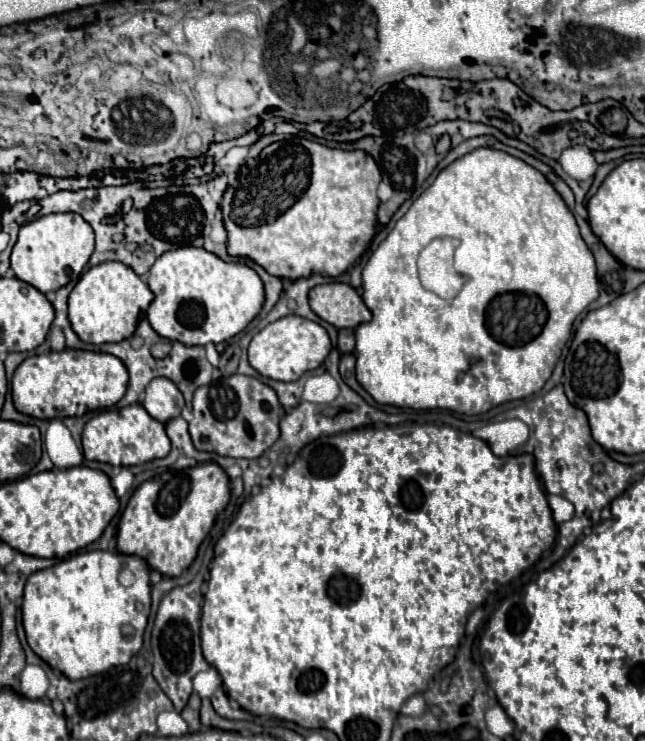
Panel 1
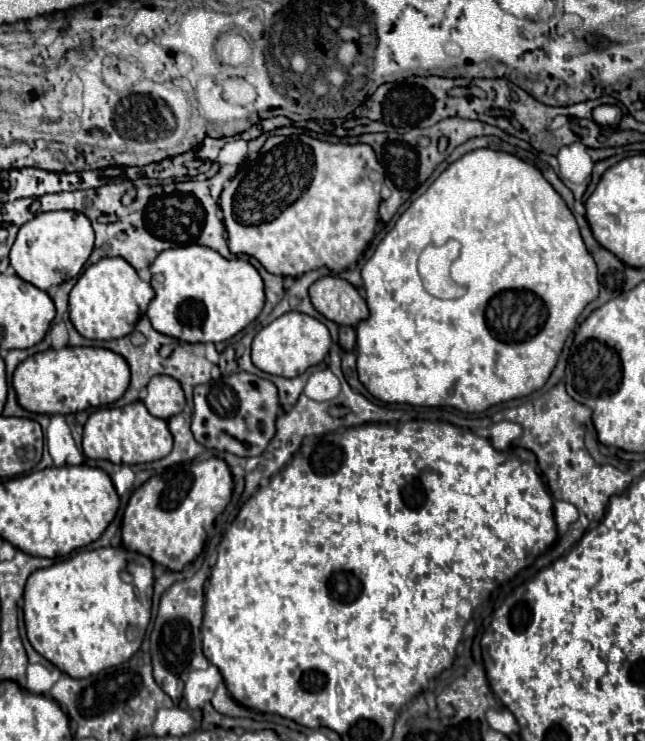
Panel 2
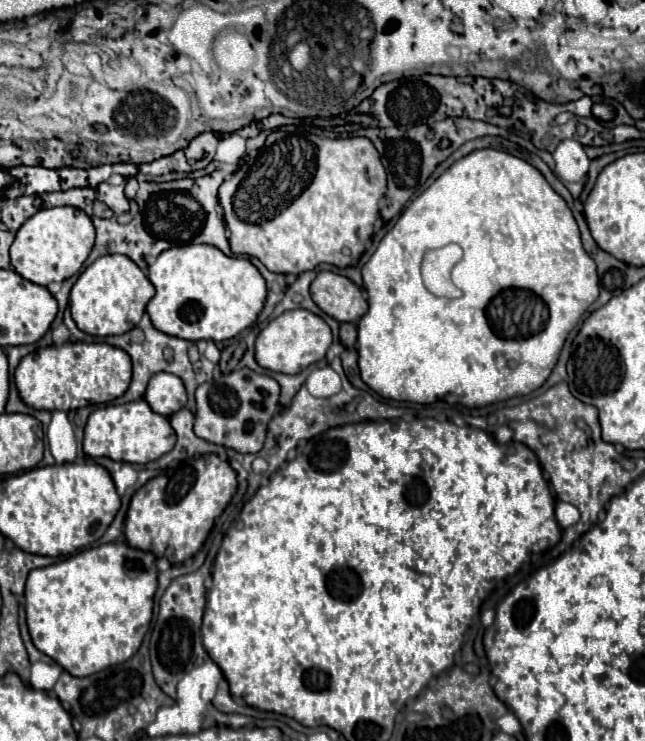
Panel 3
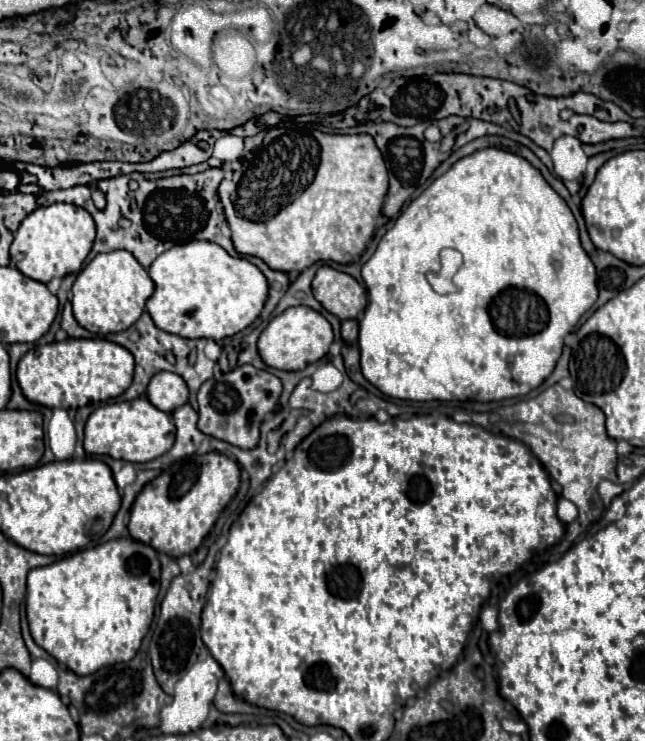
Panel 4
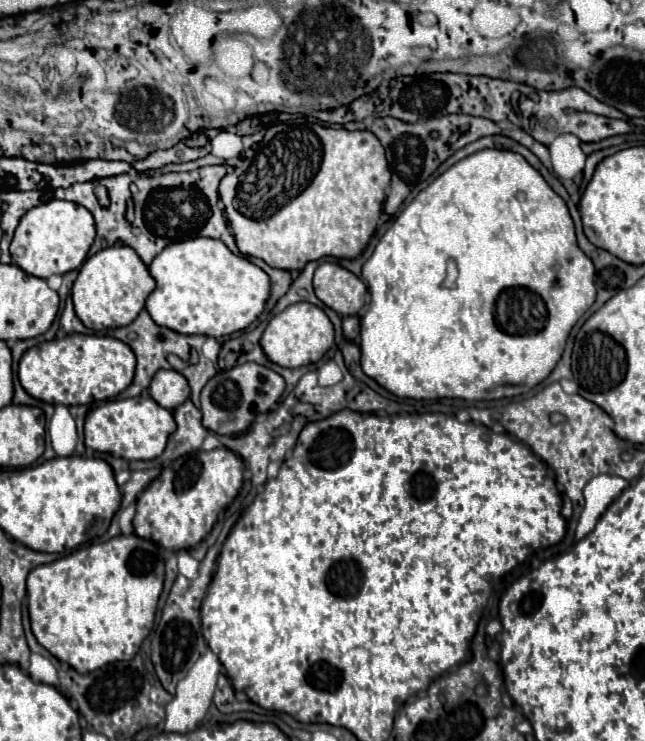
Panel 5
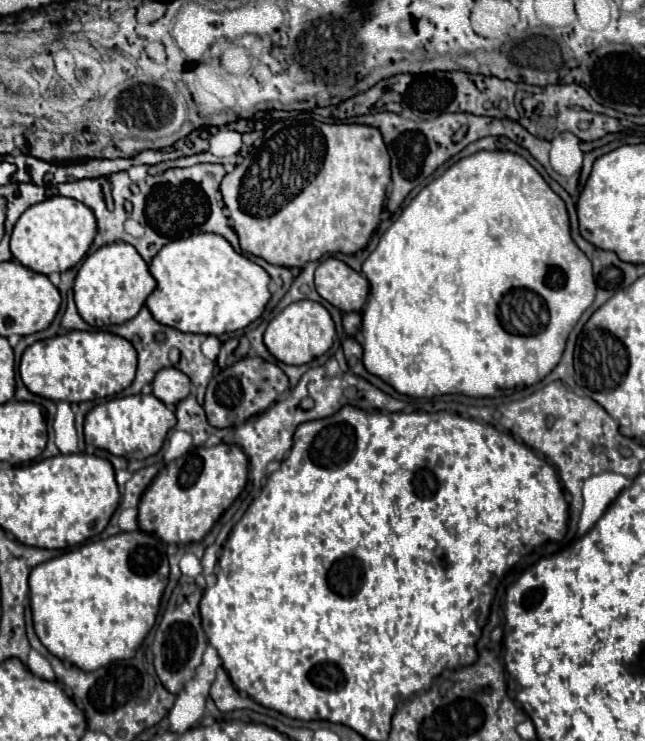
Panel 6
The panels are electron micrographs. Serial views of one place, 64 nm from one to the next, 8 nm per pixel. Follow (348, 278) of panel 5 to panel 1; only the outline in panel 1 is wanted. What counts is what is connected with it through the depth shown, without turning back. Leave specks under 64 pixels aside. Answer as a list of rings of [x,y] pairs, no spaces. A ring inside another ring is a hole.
[[[340,282],[314,286],[310,292],[310,308],[336,328],[356,328],[372,318],[360,294],[352,286]]]

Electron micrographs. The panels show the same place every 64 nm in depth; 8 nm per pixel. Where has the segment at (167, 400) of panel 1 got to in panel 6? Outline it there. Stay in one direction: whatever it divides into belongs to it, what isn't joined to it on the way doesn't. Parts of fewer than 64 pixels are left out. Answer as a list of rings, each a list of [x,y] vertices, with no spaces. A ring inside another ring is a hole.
[[[162,368],[152,382],[152,394],[164,402],[168,408],[176,406],[180,400],[184,400],[192,392],[192,384],[184,372],[176,368]]]

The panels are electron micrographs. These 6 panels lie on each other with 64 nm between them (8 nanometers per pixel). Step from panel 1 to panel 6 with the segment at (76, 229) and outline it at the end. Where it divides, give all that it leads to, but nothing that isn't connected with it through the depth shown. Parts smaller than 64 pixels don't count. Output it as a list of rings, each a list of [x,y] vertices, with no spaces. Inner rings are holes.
[[[54,196],[40,204],[30,206],[20,216],[10,238],[10,250],[16,262],[20,262],[32,272],[48,276],[52,272],[66,272],[76,264],[80,264],[94,236],[96,236],[96,218],[92,210],[78,200]]]

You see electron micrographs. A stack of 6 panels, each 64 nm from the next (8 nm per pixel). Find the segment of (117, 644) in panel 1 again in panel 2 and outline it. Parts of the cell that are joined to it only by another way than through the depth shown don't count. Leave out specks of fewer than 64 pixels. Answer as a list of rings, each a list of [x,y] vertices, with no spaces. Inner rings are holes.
[[[108,546],[76,552],[54,566],[32,572],[24,590],[24,624],[32,648],[72,678],[124,664],[138,652],[150,622],[152,570],[148,556]],[[120,570],[130,572],[132,582],[122,582]]]

